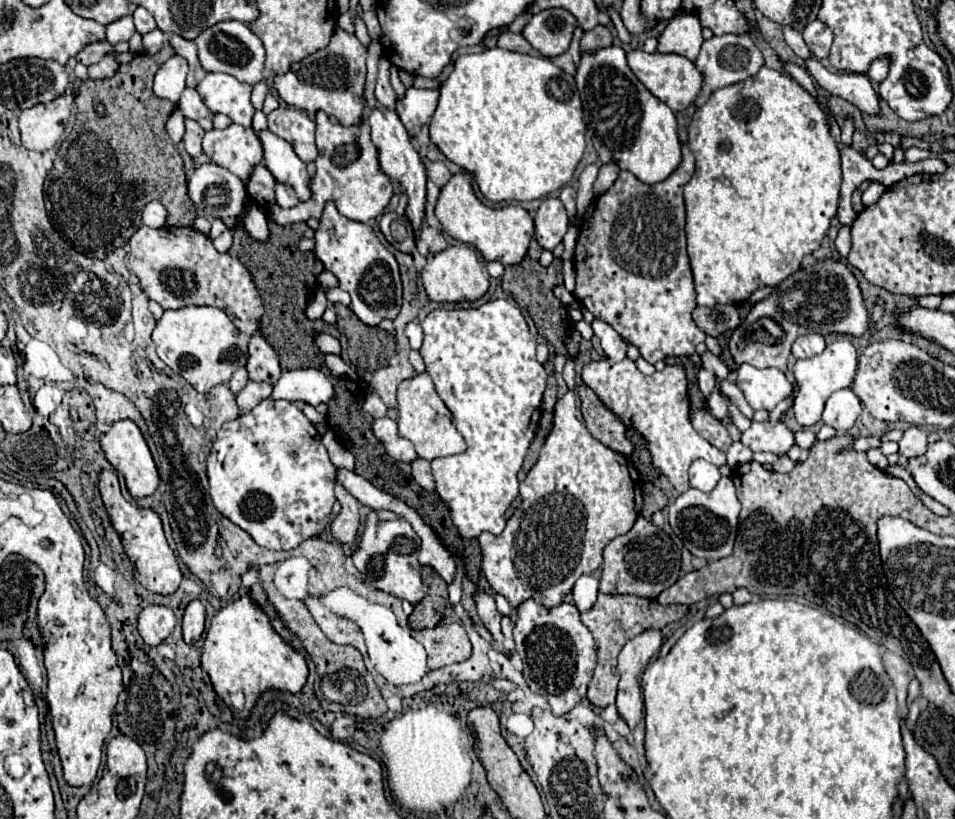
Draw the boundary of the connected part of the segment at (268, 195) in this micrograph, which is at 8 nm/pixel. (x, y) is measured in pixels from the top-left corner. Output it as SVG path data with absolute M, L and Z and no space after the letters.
M257 164L251 170L251 176L249 176L247 184L245 184L249 196L253 196L263 206L273 206L275 204L273 186L275 186L275 178L263 164Z

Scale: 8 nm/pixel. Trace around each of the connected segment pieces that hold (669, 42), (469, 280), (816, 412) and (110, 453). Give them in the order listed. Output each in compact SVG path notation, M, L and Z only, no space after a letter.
M681 14L681 18L673 18L673 22L665 26L657 50L661 54L679 54L693 62L699 54L701 44L703 38L699 18L695 14Z
M455 244L439 254L427 256L427 266L421 270L421 280L427 296L439 304L459 304L459 302L475 302L489 290L489 274L477 262L477 256L471 246Z
M839 338L833 344L829 344L821 354L809 358L809 360L797 360L793 366L793 374L795 380L799 384L799 394L793 400L793 410L795 410L795 418L803 428L811 428L813 424L817 424L821 420L821 412L823 406L827 402L827 398L841 390L841 388L851 388L855 374L859 370L859 360L857 360L857 350L855 346L847 340L847 338Z
M129 420L115 422L111 426L111 430L107 434L103 434L101 448L103 448L105 456L107 456L107 460L113 464L113 468L125 476L127 490L129 490L129 494L133 498L151 496L157 490L159 474L157 474L151 450L149 450L149 446L147 446L147 442L145 442L145 438L143 438L143 434L141 434L141 430L139 430L139 426L135 422L129 422Z

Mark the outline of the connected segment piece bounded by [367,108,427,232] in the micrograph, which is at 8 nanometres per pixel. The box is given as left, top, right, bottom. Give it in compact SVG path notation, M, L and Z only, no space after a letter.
M375 108L369 112L367 116L369 126L371 126L371 140L379 150L379 166L381 172L389 176L389 180L393 184L397 184L401 188L401 192L407 196L407 210L405 216L411 222L413 230L417 232L421 228L421 224L425 222L425 196L427 196L427 168L425 168L425 160L421 158L421 154L415 150L415 146L411 146L411 136L405 130L403 122L399 120L397 112L391 110L381 110Z

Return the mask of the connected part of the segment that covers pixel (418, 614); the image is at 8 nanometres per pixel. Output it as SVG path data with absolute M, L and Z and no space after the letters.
M421 566L421 578L423 583L427 586L427 593L425 598L414 606L412 614L409 616L409 626L412 630L423 630L425 628L433 628L439 624L449 604L447 598L447 584L443 582L443 578L433 572L429 566Z

